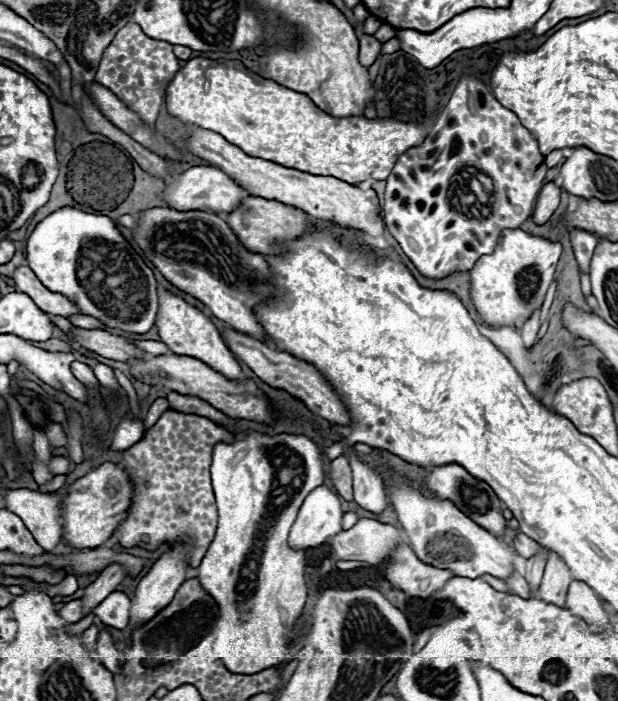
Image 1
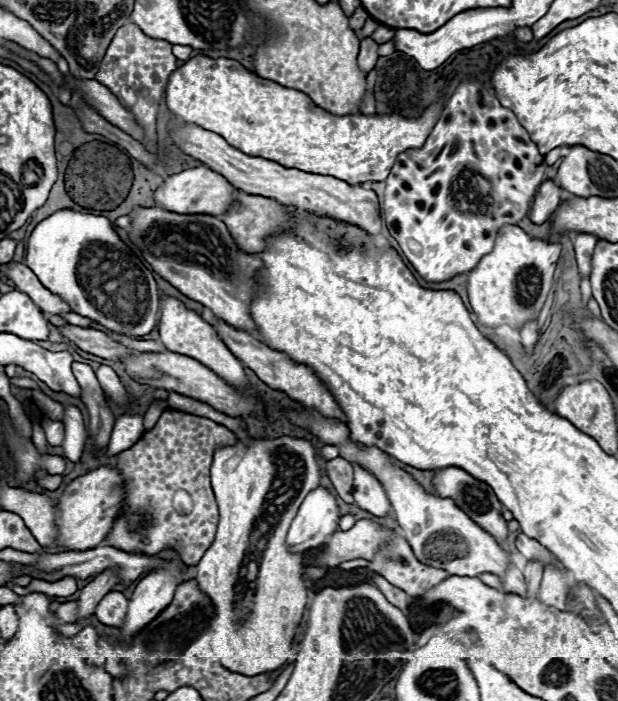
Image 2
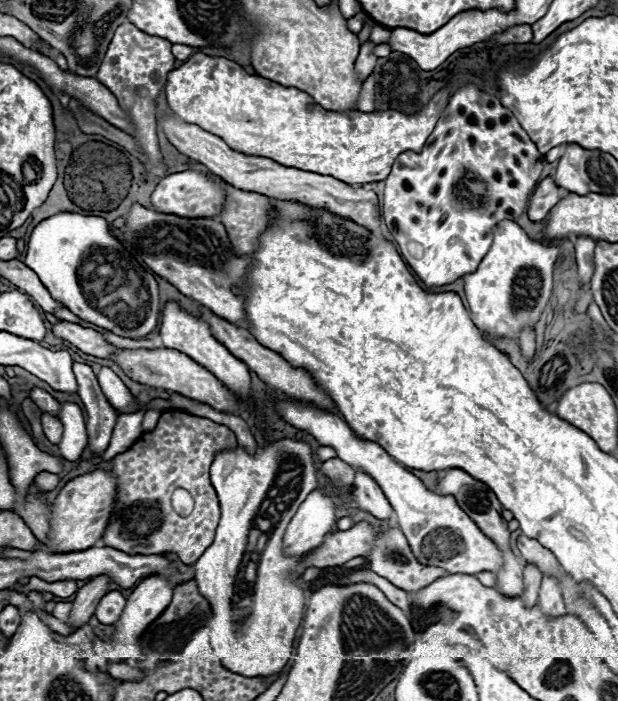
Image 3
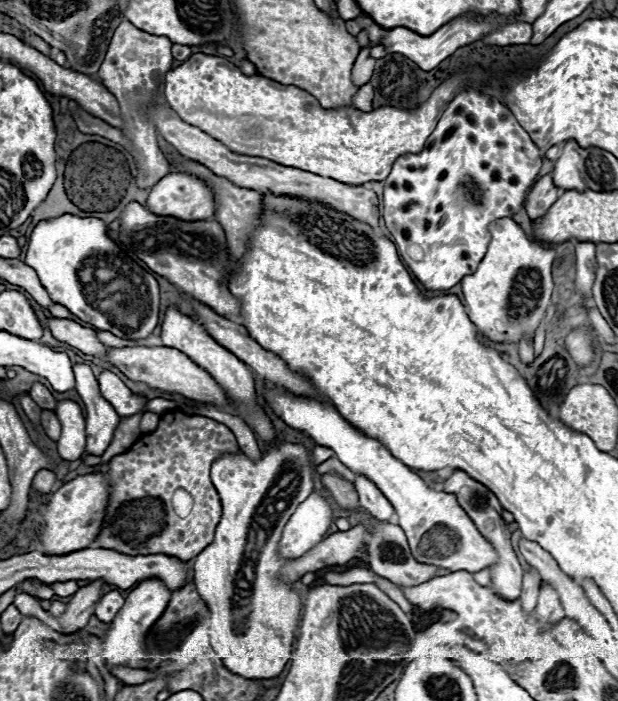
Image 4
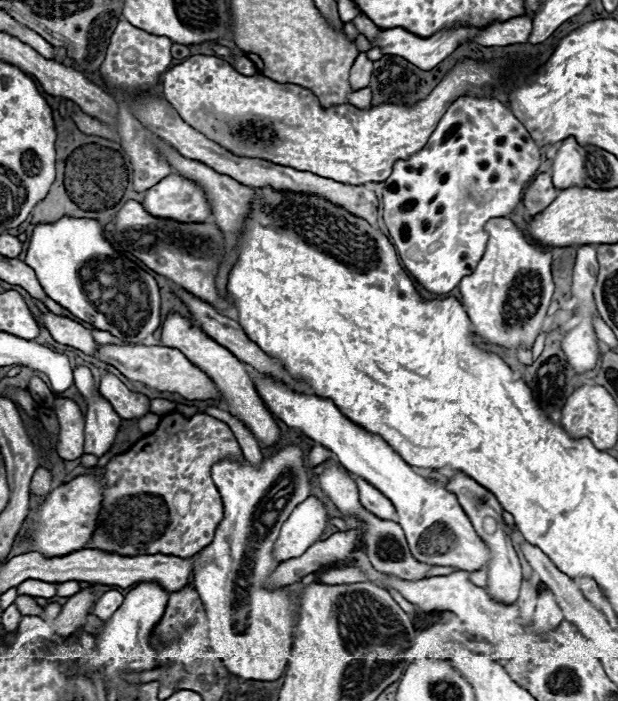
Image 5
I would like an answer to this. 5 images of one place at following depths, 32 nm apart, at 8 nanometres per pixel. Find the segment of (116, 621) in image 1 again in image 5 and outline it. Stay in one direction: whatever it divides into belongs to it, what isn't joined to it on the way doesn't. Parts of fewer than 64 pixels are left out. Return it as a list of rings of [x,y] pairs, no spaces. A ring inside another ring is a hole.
[[[108,590],[104,592],[98,600],[96,600],[96,606],[94,606],[94,614],[98,618],[110,618],[120,606],[122,606],[122,600],[124,596],[118,592],[118,590]]]

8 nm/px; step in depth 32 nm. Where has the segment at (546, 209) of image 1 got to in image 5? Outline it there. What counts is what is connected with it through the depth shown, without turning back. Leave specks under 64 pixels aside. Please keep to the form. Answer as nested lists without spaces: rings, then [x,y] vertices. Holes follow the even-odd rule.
[[[540,172],[526,186],[524,196],[522,196],[522,202],[528,208],[528,212],[534,216],[540,210],[544,210],[552,202],[552,198],[556,198],[556,194],[558,194],[558,188],[552,186],[550,172]]]

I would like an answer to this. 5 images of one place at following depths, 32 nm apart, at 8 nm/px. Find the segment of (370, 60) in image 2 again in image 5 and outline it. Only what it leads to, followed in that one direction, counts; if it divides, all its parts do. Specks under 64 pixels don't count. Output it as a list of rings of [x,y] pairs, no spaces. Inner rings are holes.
[[[360,54],[350,70],[350,88],[352,90],[362,90],[368,86],[372,76],[372,60],[366,58],[366,54]]]

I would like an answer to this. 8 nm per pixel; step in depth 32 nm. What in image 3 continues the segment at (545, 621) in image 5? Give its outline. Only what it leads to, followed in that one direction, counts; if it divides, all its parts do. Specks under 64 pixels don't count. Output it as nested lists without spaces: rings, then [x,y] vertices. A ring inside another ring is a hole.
[[[544,578],[542,586],[540,586],[540,598],[538,598],[538,606],[542,610],[544,616],[562,616],[566,614],[564,610],[564,602],[562,602],[562,594],[560,594],[560,586],[554,578]]]

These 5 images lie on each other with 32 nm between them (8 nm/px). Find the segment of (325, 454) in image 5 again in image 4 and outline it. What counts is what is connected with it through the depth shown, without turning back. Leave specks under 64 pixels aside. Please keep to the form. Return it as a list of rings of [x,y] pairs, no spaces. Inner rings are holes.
[[[317,445],[312,451],[312,462],[316,465],[321,464],[322,462],[328,460],[335,456],[335,453],[330,449],[324,446]]]

